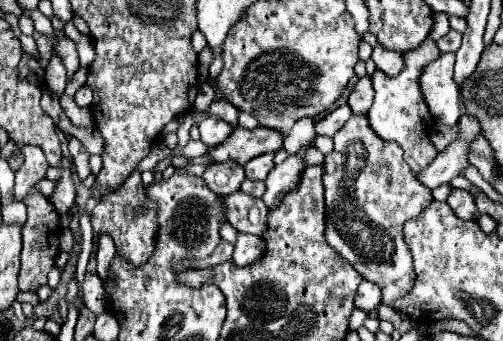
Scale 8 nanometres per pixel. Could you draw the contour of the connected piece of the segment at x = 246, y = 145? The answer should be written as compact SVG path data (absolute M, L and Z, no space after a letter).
M235 127L229 139L207 151L207 155L211 157L213 163L223 163L229 159L229 161L237 161L239 165L245 165L253 157L259 157L269 151L275 153L281 147L283 147L283 135L279 131L267 127L257 127L253 131Z

